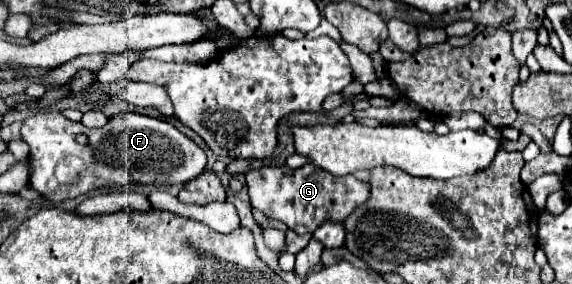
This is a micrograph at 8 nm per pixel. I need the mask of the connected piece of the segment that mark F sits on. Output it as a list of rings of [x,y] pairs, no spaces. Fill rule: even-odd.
[[[42,111],[24,121],[22,139],[30,145],[30,163],[34,167],[30,185],[52,203],[116,185],[148,185],[152,189],[184,185],[206,169],[206,153],[192,139],[168,121],[140,113],[118,113],[104,127],[92,129],[66,119],[62,113]],[[78,133],[88,135],[88,143],[80,145],[80,167],[58,167],[64,165],[64,159],[78,155],[74,139]]]

